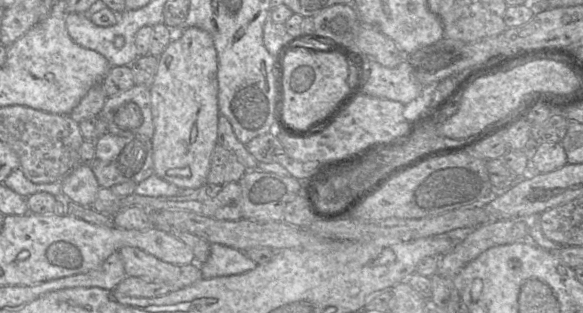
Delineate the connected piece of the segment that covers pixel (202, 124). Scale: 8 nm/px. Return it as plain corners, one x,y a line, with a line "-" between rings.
197,27
184,28
182,35
177,40
170,41
158,57
158,68
150,87
154,123
154,134
151,138
154,173
181,190
196,189
206,183
211,154
217,144
220,115
217,68
218,56
213,39
208,32

